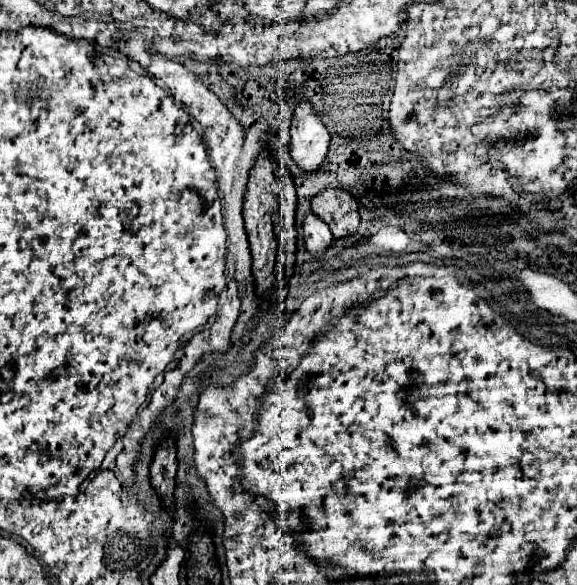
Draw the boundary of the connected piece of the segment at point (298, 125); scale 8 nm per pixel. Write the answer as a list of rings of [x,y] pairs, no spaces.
[[[300,99],[292,115],[292,157],[304,171],[314,171],[322,165],[330,145],[330,133],[312,107],[312,101]]]

